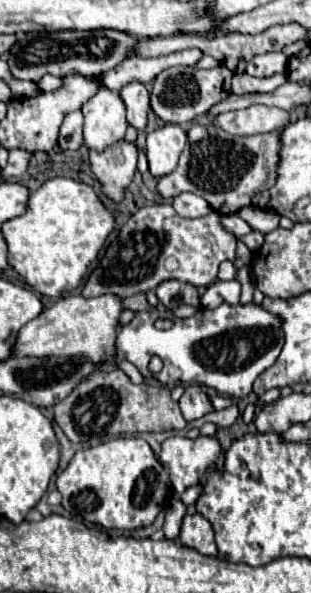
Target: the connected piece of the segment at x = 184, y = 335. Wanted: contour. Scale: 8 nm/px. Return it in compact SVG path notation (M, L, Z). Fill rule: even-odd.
M253 301L247 305L223 303L215 309L199 309L187 319L177 319L163 309L139 311L135 319L123 325L117 335L119 359L131 361L143 377L149 373L147 365L151 357L157 355L163 359L163 369L153 373L159 383L197 383L235 399L247 397L253 391L253 381L277 361L283 343L285 333L281 331L281 317L265 311L263 305ZM157 319L171 319L173 327L167 331L155 329Z

